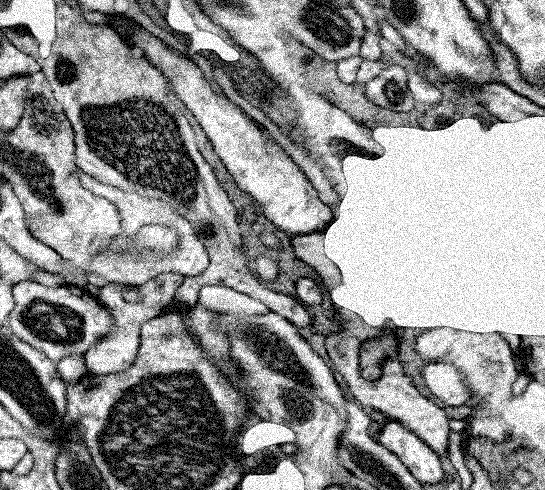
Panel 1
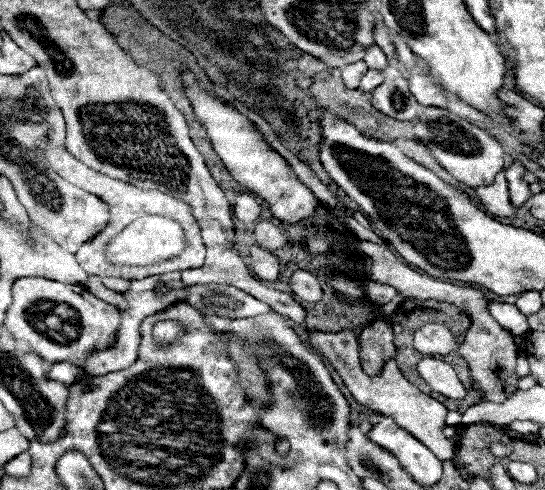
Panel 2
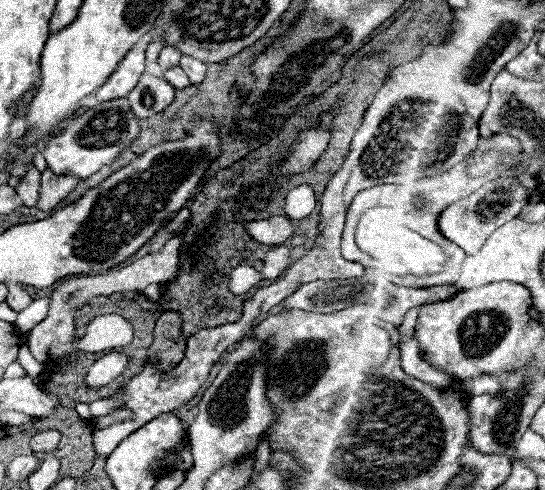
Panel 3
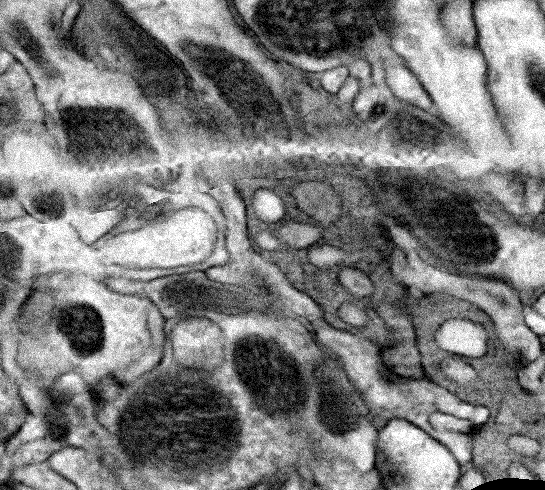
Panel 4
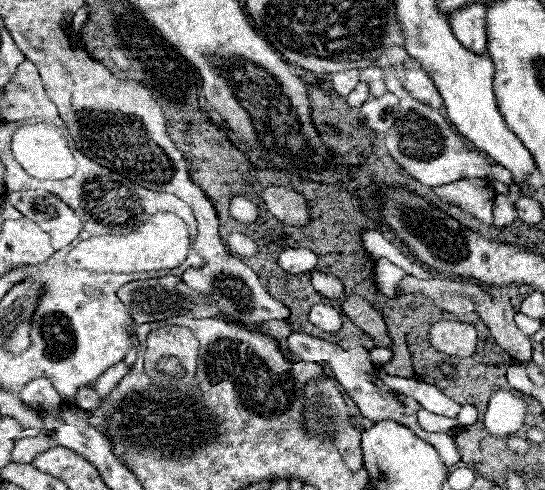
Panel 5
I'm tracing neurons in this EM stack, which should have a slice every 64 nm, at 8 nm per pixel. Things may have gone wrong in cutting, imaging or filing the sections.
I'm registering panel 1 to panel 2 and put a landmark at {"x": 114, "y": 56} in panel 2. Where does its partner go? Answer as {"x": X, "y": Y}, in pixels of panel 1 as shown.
{"x": 117, "y": 61}

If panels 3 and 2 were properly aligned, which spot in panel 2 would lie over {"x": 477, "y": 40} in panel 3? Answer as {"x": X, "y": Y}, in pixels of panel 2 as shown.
{"x": 60, "y": 35}

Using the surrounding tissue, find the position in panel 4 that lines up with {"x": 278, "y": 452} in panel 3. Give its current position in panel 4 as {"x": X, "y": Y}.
{"x": 289, "y": 456}

